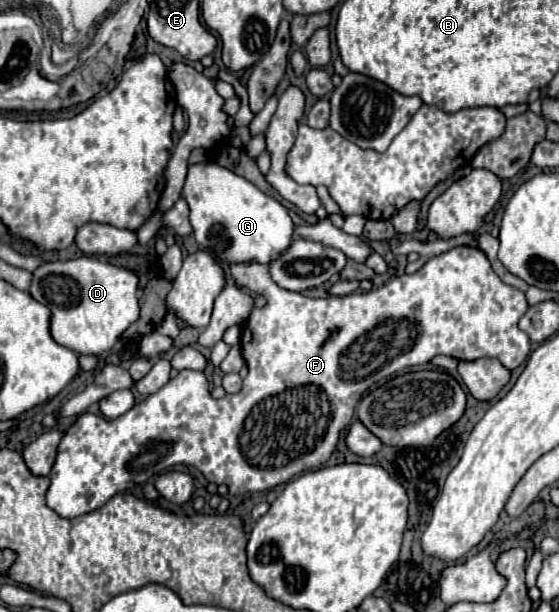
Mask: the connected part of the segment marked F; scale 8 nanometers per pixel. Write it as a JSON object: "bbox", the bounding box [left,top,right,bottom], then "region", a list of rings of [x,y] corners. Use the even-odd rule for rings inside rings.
{"bbox":[46,246,532,518],"region":[[[458,246],[458,248],[452,248],[440,256],[434,256],[430,258],[418,272],[414,272],[412,276],[404,274],[404,276],[396,276],[392,278],[386,286],[380,286],[380,288],[372,288],[368,292],[352,292],[348,296],[330,296],[330,298],[310,298],[310,296],[304,296],[300,292],[290,292],[290,290],[284,290],[280,286],[274,284],[274,280],[270,278],[268,270],[264,266],[230,266],[230,272],[234,276],[234,282],[236,284],[242,284],[244,288],[248,288],[250,292],[254,294],[260,294],[266,298],[266,306],[258,308],[254,306],[242,326],[242,356],[250,368],[248,376],[244,378],[244,384],[242,384],[242,390],[236,392],[236,394],[226,394],[224,398],[220,400],[214,400],[208,392],[208,382],[204,378],[202,372],[196,372],[196,370],[182,370],[176,378],[172,378],[166,386],[162,386],[156,394],[150,394],[146,400],[142,400],[140,404],[136,404],[132,410],[128,410],[128,414],[116,418],[116,420],[106,420],[102,416],[96,416],[96,414],[82,414],[78,416],[78,420],[68,428],[68,432],[64,434],[60,446],[58,446],[58,456],[56,456],[56,462],[54,462],[54,468],[50,472],[50,478],[52,478],[52,484],[48,488],[48,494],[46,494],[46,500],[48,500],[48,506],[60,514],[62,518],[76,518],[76,516],[82,516],[82,514],[88,514],[92,510],[98,510],[100,506],[104,506],[114,494],[118,492],[124,492],[128,488],[132,488],[134,484],[142,484],[146,482],[152,474],[160,474],[164,470],[168,470],[170,466],[196,466],[204,478],[208,482],[216,482],[216,484],[226,484],[230,494],[232,496],[240,496],[240,494],[246,494],[246,492],[264,492],[264,490],[270,490],[278,484],[284,484],[288,480],[292,480],[294,476],[306,472],[306,470],[312,470],[312,468],[320,468],[328,462],[328,458],[332,456],[338,440],[340,440],[340,432],[350,426],[350,420],[354,416],[354,408],[358,404],[358,400],[362,398],[362,394],[374,386],[378,380],[398,372],[398,370],[404,370],[408,366],[420,366],[420,364],[428,364],[434,356],[438,354],[444,354],[444,356],[452,356],[456,360],[478,360],[478,358],[484,358],[484,356],[490,356],[490,358],[498,358],[508,370],[514,370],[518,368],[530,354],[532,350],[532,344],[528,340],[528,336],[518,328],[518,320],[524,316],[524,312],[528,310],[528,302],[526,302],[526,296],[522,290],[514,288],[514,286],[508,286],[504,284],[496,274],[494,270],[490,268],[490,262],[486,258],[486,254],[480,250],[480,248],[474,248],[474,246]]]}

